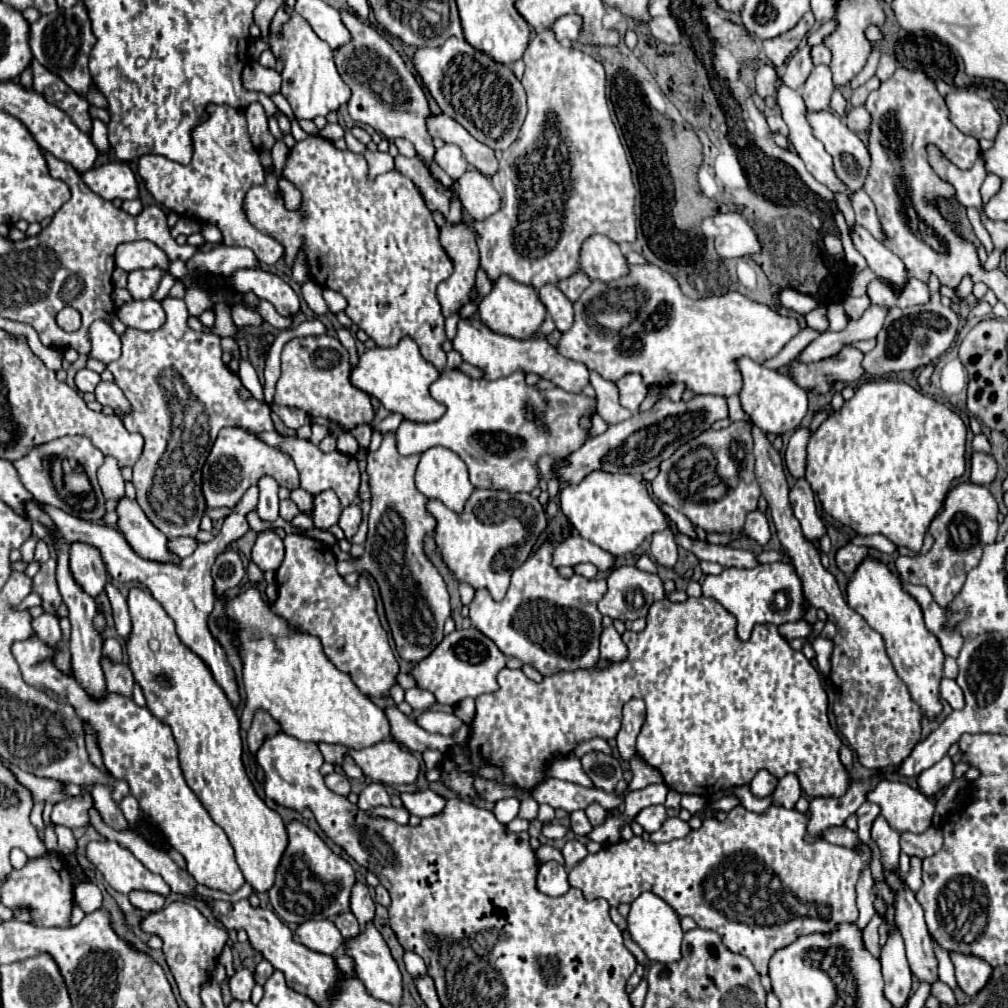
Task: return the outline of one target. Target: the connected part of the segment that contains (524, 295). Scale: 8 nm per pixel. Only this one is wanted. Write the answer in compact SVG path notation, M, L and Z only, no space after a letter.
M502 275L496 279L496 285L492 287L492 291L480 301L478 305L478 313L482 323L492 329L494 333L502 333L514 339L530 339L538 333L544 317L546 317L546 309L542 305L542 301L538 299L538 293L532 287L526 287L518 281L512 281L510 277Z

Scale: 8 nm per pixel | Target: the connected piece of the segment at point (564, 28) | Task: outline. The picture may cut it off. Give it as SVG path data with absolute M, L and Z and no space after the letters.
M562 15L552 23L550 29L554 31L558 41L576 41L580 23L582 19L578 19L578 15Z

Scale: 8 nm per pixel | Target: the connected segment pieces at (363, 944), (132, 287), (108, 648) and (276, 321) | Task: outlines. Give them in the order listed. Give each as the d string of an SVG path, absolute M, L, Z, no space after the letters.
M374 925L366 927L366 935L358 935L356 939L352 939L348 945L346 945L346 953L354 959L356 963L356 973L360 977L360 981L364 983L366 991L374 997L374 999L380 999L380 1001L386 1001L394 1007L400 1005L400 999L402 999L402 991L404 991L404 985L402 985L402 973L398 969L398 963L394 961L392 953L390 953L390 947L386 945L386 941L382 939L382 935L378 933L378 929Z
M138 269L128 275L128 291L134 299L150 299L162 279L162 271L158 269Z
M106 639L104 641L104 647L102 647L102 657L114 661L114 663L120 663L122 661L122 647L116 639Z
M261 300L254 310L258 311L267 323L280 330L289 328L293 322L292 317L280 316L274 306L266 300Z

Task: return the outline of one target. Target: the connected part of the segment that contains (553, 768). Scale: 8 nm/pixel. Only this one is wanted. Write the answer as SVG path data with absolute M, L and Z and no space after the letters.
M568 755L566 759L550 759L546 775L556 777L556 779L564 779L564 781L570 781L570 783L576 783L582 787L594 787L594 783L582 771L582 767L574 755Z

